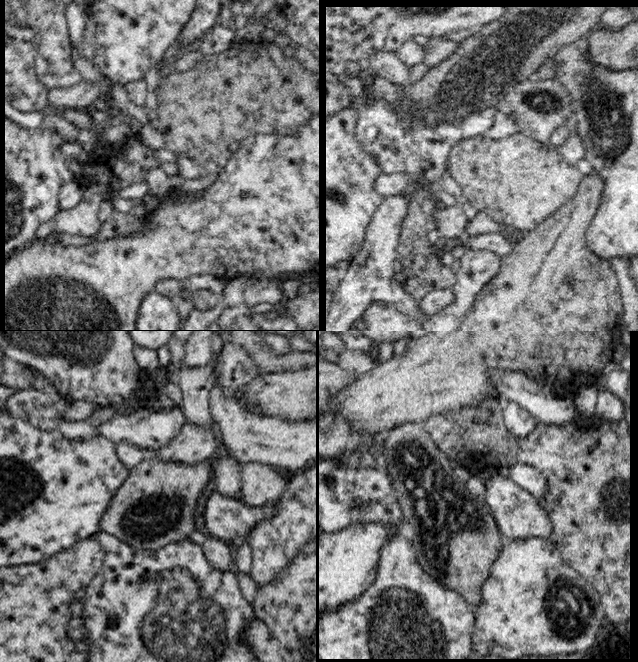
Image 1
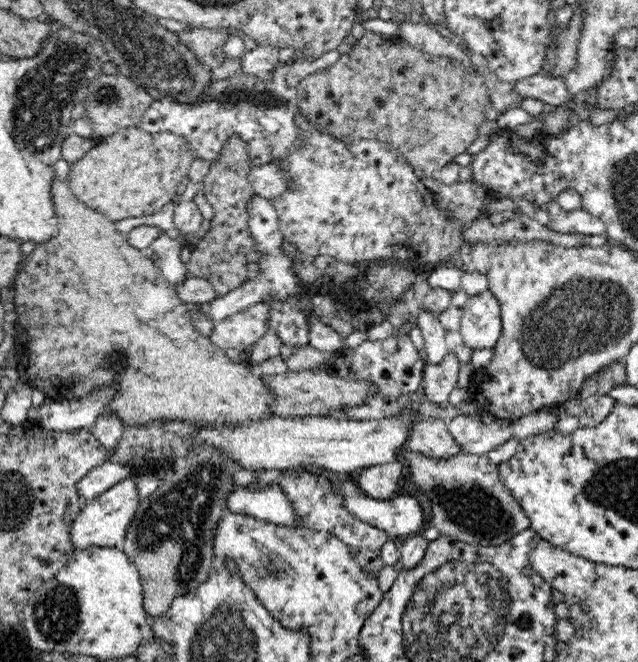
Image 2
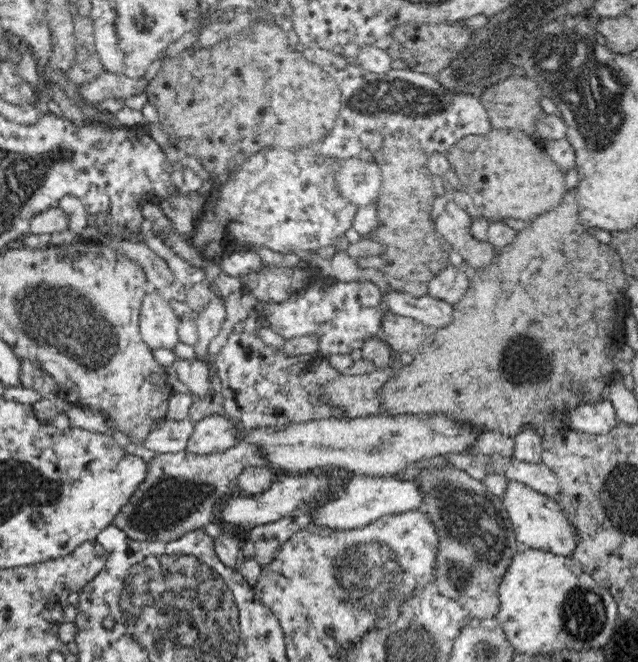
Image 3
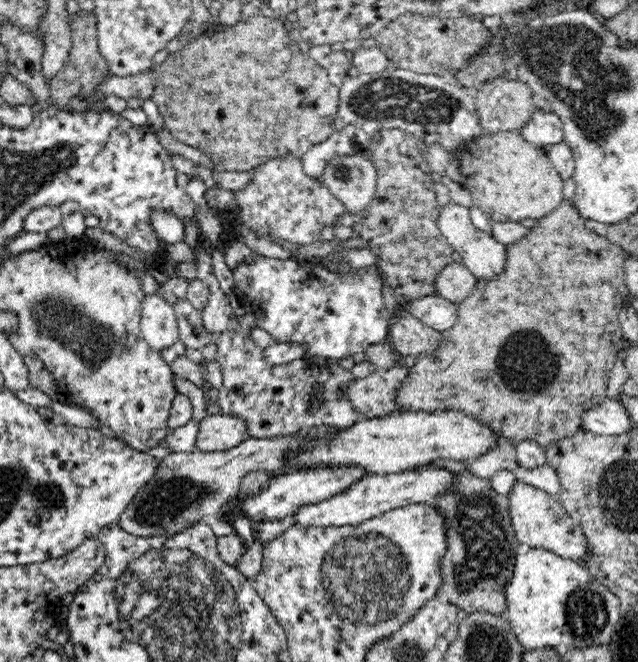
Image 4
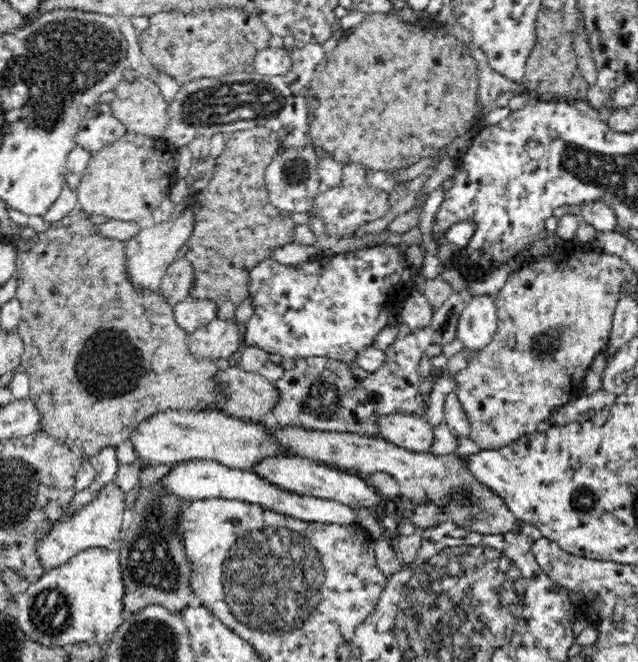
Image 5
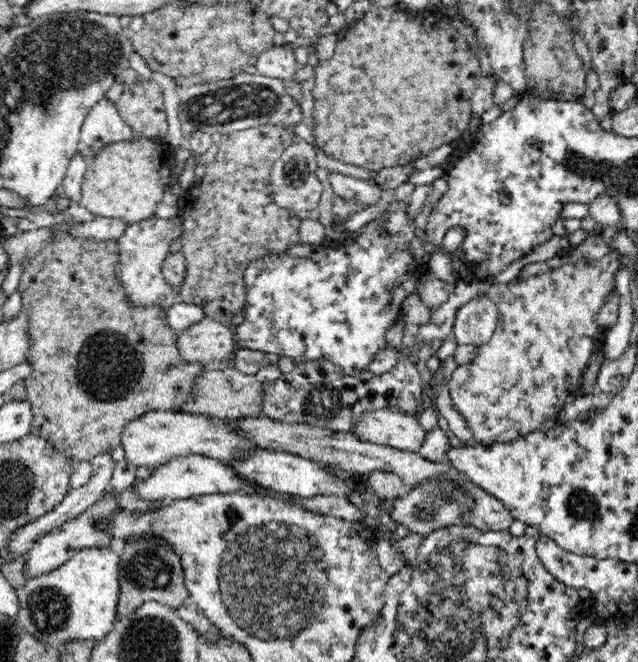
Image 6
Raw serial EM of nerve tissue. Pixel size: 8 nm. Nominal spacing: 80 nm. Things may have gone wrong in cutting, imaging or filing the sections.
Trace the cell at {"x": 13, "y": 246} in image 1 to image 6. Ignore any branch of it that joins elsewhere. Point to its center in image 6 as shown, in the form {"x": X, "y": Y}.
{"x": 509, "y": 187}

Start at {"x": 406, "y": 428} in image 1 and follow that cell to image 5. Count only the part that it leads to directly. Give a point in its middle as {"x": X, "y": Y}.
{"x": 155, "y": 571}

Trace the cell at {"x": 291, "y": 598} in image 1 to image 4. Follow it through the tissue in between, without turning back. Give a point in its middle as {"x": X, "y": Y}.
{"x": 336, "y": 590}

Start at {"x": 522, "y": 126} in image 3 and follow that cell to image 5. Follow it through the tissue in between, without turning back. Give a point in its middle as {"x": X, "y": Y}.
{"x": 139, "y": 105}

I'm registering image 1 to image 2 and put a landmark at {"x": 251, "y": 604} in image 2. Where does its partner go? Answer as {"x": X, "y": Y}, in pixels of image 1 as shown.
{"x": 378, "y": 600}

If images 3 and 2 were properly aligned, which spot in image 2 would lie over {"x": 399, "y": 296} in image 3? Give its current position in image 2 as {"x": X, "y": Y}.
{"x": 238, "y": 296}

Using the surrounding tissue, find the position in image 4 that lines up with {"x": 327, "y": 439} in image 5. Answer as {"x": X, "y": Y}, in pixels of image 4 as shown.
{"x": 310, "y": 439}

